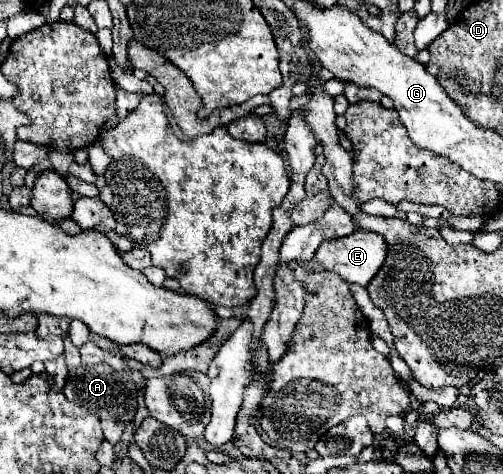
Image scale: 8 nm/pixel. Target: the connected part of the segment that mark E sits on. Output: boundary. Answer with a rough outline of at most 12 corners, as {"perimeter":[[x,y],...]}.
{"perimeter":[[359,229],[323,243],[323,269],[363,287],[383,267],[387,243]]}

